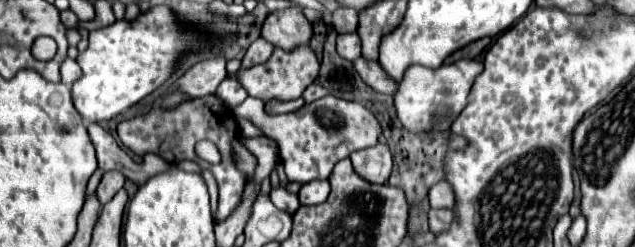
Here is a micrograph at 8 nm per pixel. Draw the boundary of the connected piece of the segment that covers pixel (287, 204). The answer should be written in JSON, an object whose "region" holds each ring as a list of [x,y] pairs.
{"region":[[[279,186],[279,188],[271,188],[271,202],[275,204],[275,206],[279,206],[281,210],[285,210],[285,212],[295,212],[301,204],[299,204],[299,200],[297,200],[297,194],[293,194],[293,192],[289,192],[289,190],[285,190],[283,186]]]}

